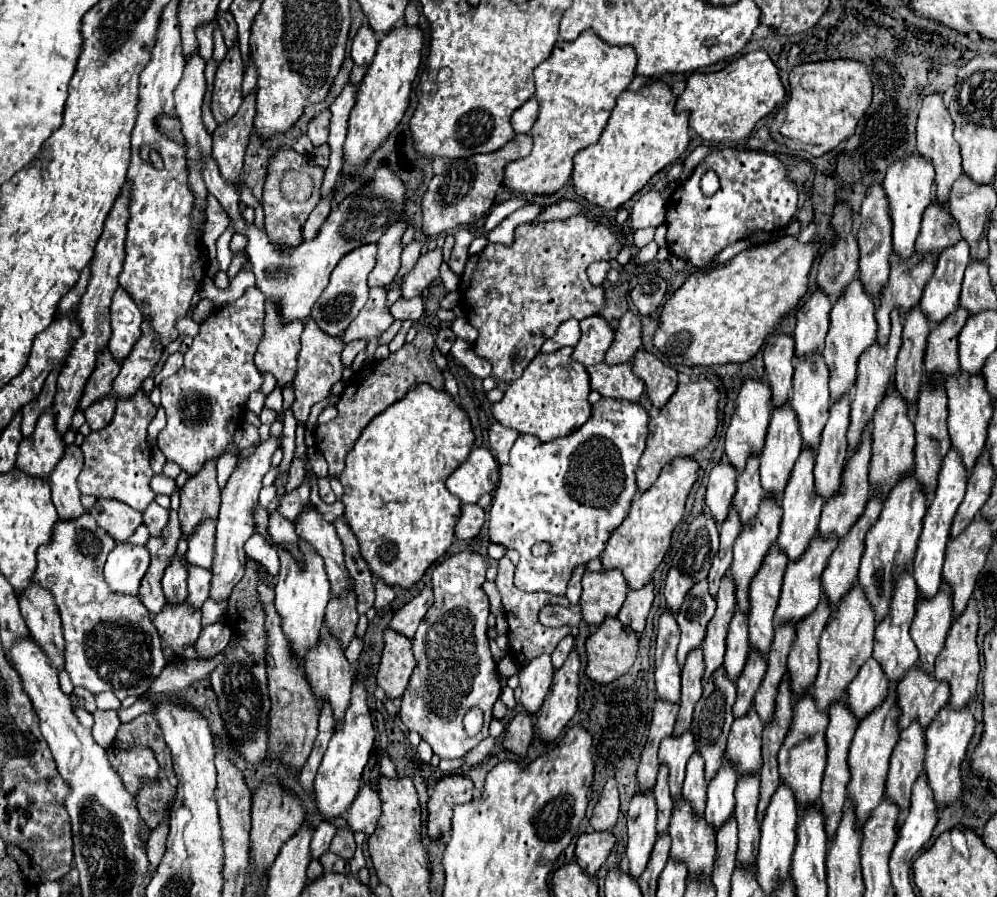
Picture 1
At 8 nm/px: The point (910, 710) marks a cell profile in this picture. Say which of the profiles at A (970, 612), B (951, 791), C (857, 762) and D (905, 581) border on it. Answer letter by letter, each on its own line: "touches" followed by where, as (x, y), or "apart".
A: touches (947, 684)
B: touches (936, 714)
C: touches (896, 707)
D: touches (906, 673)

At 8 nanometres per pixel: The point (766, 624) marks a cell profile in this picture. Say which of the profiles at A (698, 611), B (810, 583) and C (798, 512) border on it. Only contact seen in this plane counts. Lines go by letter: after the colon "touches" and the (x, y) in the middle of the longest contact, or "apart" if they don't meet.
A: apart
B: touches (780, 594)
C: touches (783, 551)

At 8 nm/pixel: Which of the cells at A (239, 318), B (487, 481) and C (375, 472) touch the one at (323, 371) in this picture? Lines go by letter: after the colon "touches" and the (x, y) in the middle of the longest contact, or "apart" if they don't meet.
A: apart
B: apart
C: apart

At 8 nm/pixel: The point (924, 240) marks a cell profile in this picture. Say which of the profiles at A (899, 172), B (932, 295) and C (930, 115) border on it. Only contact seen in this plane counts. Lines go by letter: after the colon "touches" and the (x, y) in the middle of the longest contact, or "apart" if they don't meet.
A: touches (920, 224)
B: touches (950, 246)
C: touches (938, 202)

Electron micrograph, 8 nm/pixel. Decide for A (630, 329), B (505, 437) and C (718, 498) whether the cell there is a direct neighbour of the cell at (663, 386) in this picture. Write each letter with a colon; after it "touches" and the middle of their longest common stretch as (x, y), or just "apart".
A: touches (634, 354)
B: apart
C: apart

